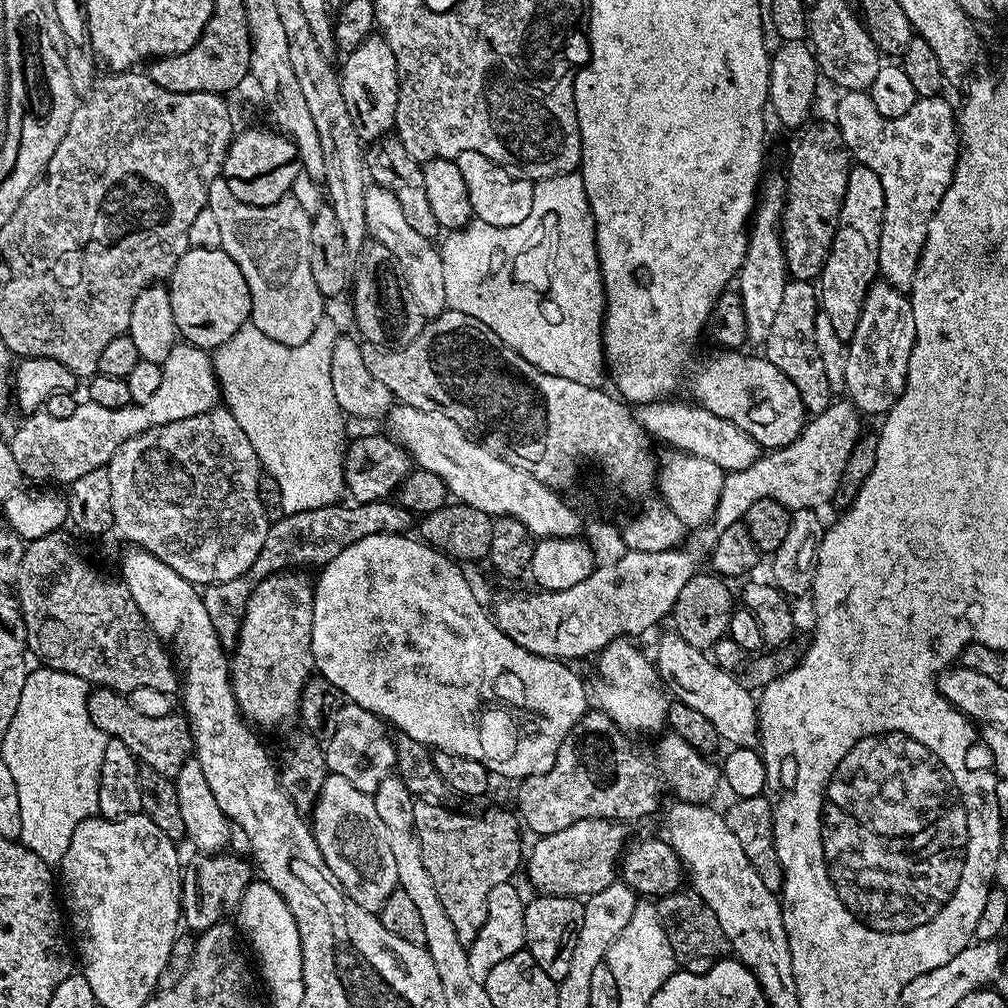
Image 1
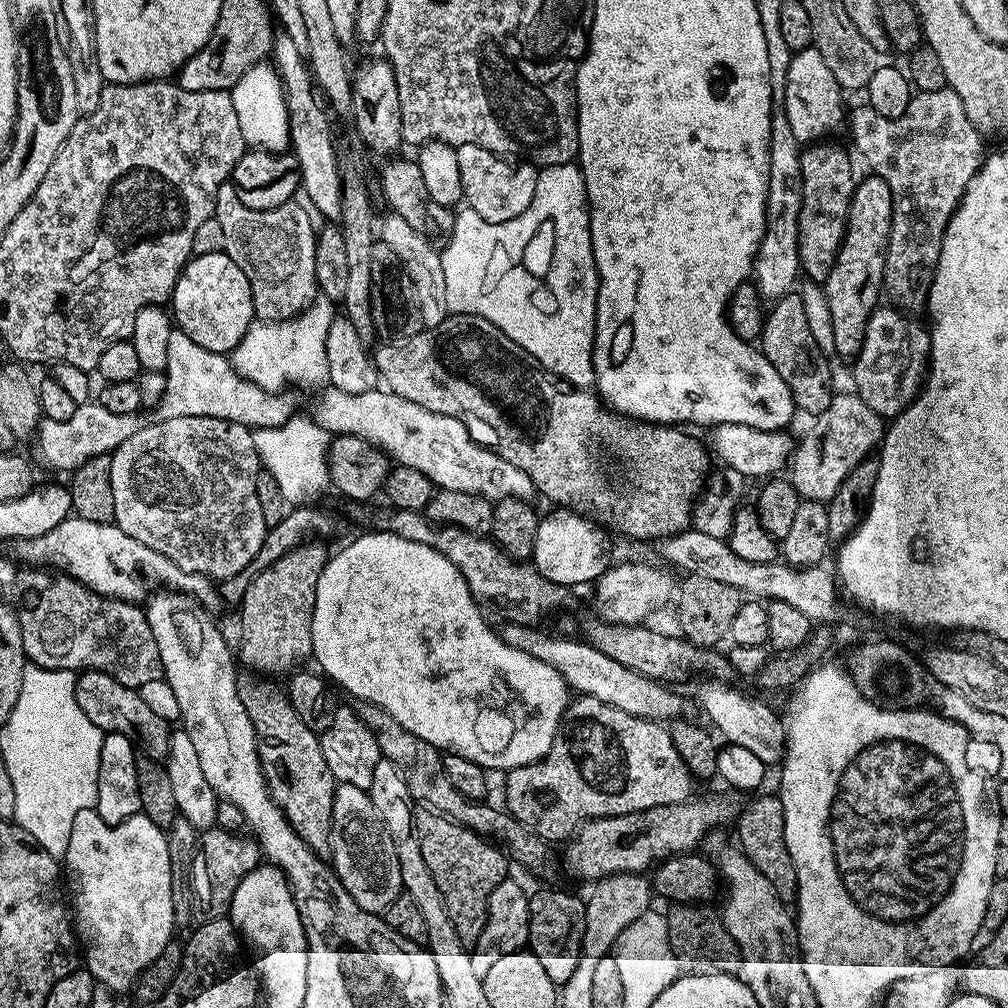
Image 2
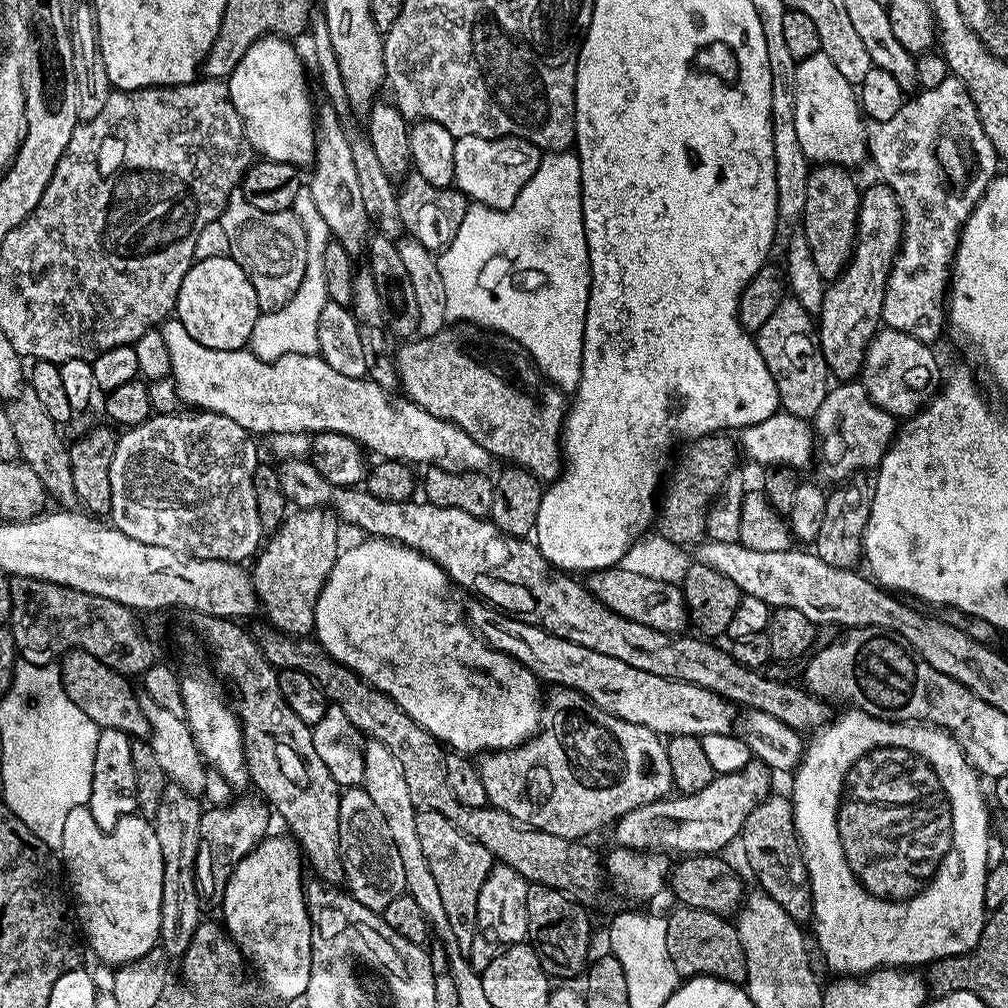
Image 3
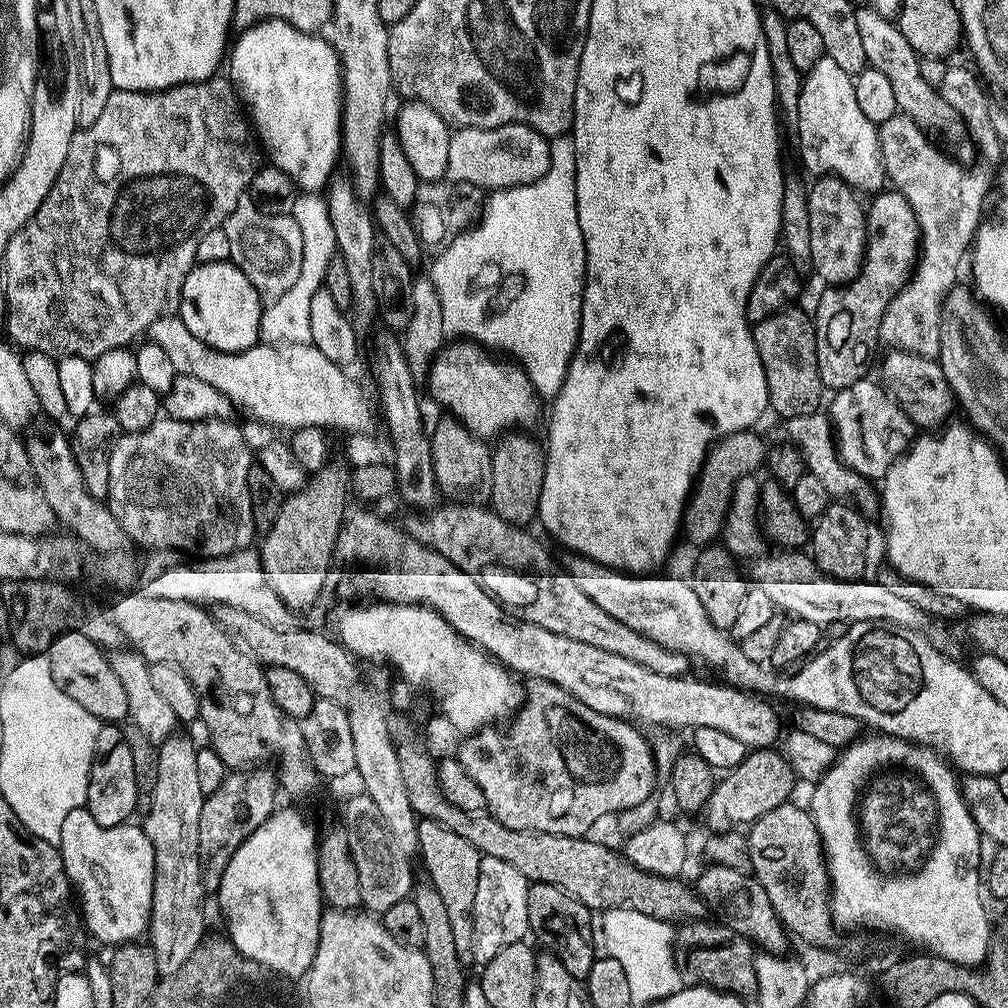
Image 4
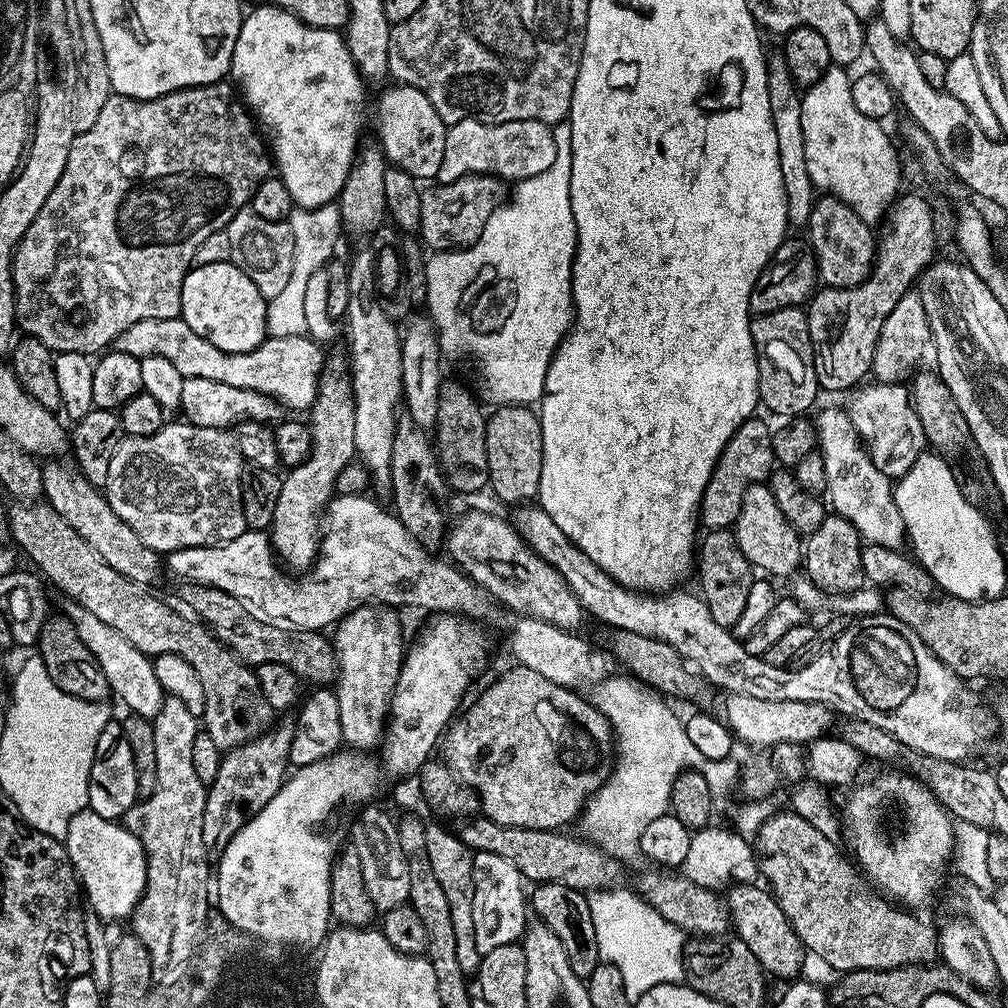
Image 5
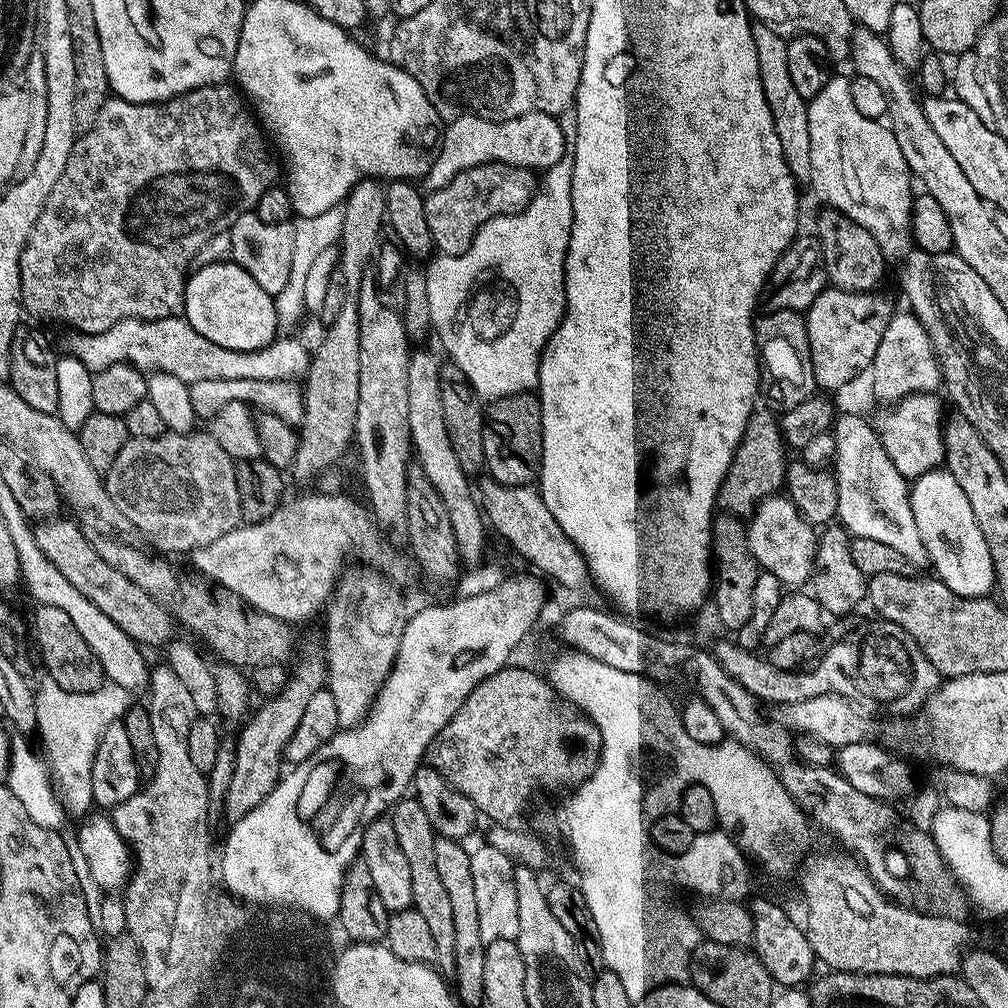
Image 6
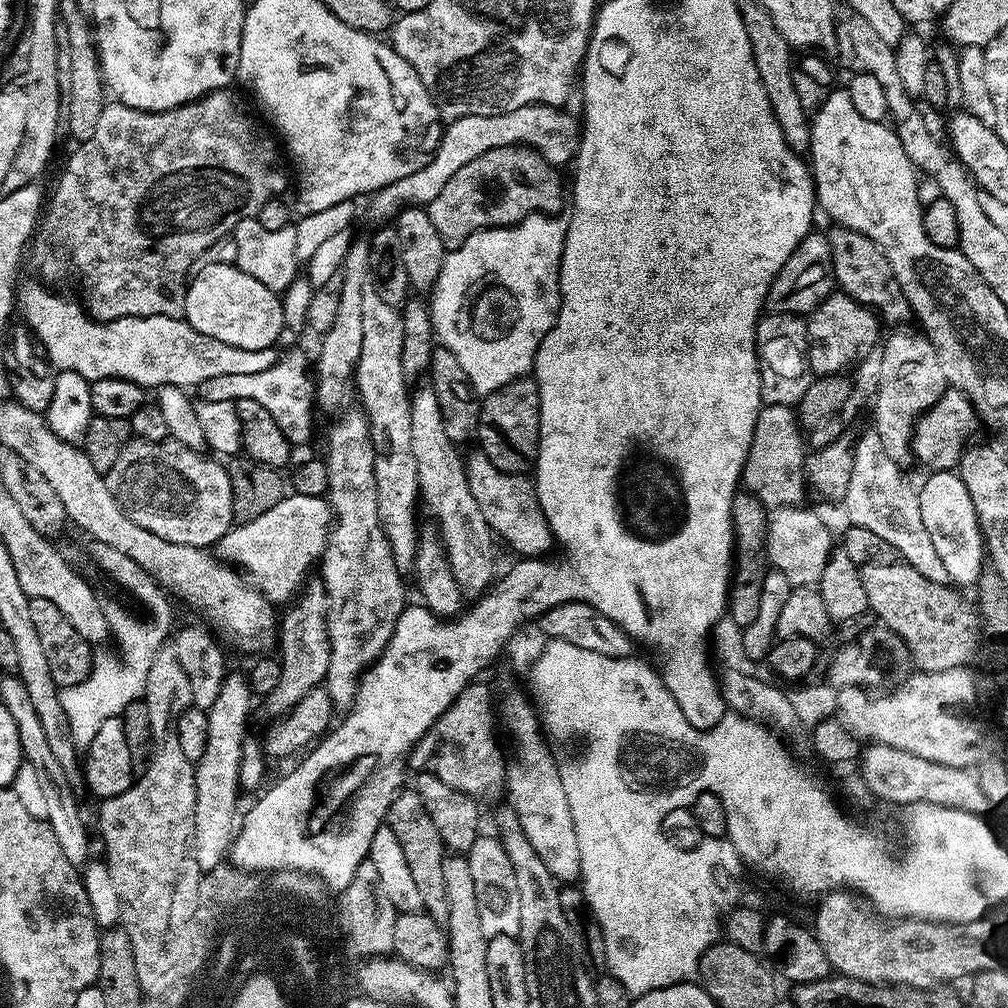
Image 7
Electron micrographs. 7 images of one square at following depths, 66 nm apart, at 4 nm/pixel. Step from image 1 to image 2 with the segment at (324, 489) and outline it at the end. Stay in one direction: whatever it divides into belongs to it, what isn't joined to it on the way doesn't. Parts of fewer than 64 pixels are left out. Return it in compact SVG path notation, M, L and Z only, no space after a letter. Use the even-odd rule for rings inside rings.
M317 295L293 320L254 322L246 330L242 342L230 353L233 368L267 392L279 393L287 384L323 385L328 380L326 333L336 315L338 308L333 300ZM300 414L276 428L257 428L253 431L254 446L260 456L263 471L274 474L274 482L282 486L282 498L290 506L304 506L316 495L329 491L328 446L330 433L317 424L315 419L308 420Z

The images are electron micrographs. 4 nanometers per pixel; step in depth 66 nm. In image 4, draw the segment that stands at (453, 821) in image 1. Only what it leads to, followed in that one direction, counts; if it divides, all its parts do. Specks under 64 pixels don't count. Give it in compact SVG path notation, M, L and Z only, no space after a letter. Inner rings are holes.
M420 820L417 823L418 838L416 847L418 856L424 859L424 868L428 871L427 879L442 894L446 906L446 915L450 917L450 927L454 934L454 947L458 949L458 958L466 966L473 963L472 943L474 942L474 894L478 890L478 866L481 854L466 838L458 838L454 830L446 830L433 820Z

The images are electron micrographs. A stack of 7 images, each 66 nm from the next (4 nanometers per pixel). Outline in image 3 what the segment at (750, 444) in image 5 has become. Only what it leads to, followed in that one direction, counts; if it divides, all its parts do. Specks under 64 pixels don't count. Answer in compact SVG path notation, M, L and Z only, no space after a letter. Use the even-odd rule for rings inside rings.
M709 434L700 436L696 440L691 441L687 445L688 452L684 452L680 456L680 461L671 469L672 481L667 481L666 491L662 496L662 503L658 508L658 532L659 535L670 542L683 546L695 546L705 539L708 531L708 509L712 507L716 497L724 488L726 478L731 472L737 471L736 452L738 456L738 444L735 439L732 440L728 434Z

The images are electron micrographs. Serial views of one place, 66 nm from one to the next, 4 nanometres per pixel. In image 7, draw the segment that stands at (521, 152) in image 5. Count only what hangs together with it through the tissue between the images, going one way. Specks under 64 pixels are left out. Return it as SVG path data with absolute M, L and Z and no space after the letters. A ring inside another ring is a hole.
M531 104L530 106L518 106L518 110L510 110L493 116L463 116L451 121L443 129L440 144L436 152L422 166L422 170L414 170L414 174L406 174L406 178L398 178L390 186L380 189L371 197L372 216L376 222L391 221L402 208L409 206L427 206L438 198L438 190L446 186L446 182L466 162L478 158L486 150L494 150L511 144L523 144L525 148L532 148L546 162L553 166L561 166L573 159L576 149L580 146L581 125L571 116L571 111L563 112L565 109L550 104Z

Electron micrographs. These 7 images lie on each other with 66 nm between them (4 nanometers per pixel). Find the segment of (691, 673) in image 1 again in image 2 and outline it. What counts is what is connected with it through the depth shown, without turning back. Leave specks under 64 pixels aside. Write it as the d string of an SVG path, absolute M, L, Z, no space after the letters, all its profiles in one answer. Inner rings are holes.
M711 678L705 679L703 682L705 684L700 684L696 688L696 700L700 703L701 710L708 715L707 723L721 737L724 735L723 739L727 743L743 746L746 750L758 754L758 758L762 758L765 766L772 766L772 763L775 765L783 757L786 735L777 713L775 716L758 697L747 696L746 693L731 688L733 686L731 683Z

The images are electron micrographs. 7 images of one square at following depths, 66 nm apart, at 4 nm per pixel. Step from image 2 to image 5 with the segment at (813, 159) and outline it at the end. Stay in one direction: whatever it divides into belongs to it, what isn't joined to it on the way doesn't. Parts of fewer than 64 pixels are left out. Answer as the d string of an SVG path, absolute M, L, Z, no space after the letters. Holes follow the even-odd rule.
M821 195L816 201L814 210L810 214L810 222L806 229L806 240L812 252L816 255L816 271L819 279L829 288L853 288L868 279L872 275L872 265L876 262L876 245L878 236L873 225L867 224L846 202L842 202L836 196Z

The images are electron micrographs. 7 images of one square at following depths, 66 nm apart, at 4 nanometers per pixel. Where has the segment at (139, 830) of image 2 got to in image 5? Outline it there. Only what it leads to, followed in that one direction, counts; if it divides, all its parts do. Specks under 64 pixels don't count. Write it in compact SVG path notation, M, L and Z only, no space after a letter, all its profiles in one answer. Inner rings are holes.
M85 810L70 818L62 843L68 851L87 907L104 922L120 922L131 917L146 886L146 854L142 842L134 838L129 828Z

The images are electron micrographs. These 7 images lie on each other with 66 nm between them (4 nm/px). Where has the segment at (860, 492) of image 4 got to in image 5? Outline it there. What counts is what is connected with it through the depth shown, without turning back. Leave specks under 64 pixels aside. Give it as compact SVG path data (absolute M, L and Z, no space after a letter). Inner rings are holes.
M843 407L824 408L818 412L814 416L814 427L818 433L818 451L824 459L828 487L826 500L831 511L849 520L867 543L903 549L906 537L902 514L898 514L898 506L894 502L893 477L882 474L882 470L874 466Z

